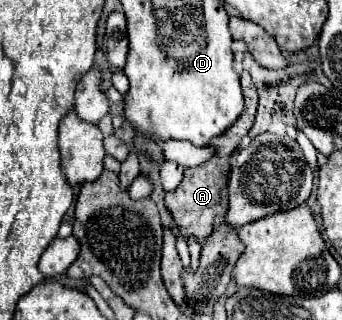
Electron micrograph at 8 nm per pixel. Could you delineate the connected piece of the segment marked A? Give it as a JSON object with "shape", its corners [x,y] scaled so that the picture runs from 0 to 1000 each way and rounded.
{"shape":[[[705,225],[705,275],[716,300],[716,344],[699,363],[699,375],[675,400],[664,400],[664,413],[652,413],[652,425],[635,425],[635,438],[611,450],[629,469],[629,481],[605,506],[570,525],[547,525],[529,575],[506,600],[482,606],[482,644],[500,663],[512,706],[529,719],[541,744],[570,744],[582,756],[599,756],[623,731],[629,681],[664,669],[664,544],[675,531],[670,494],[687,475],[705,431],[734,406],[751,350],[751,281],[722,225]]]}

